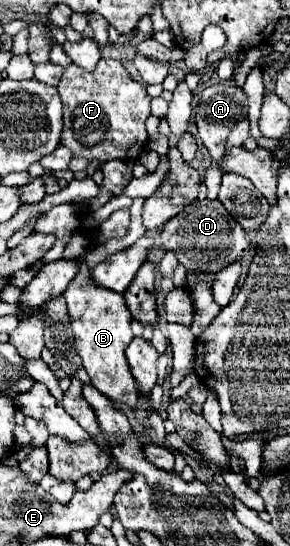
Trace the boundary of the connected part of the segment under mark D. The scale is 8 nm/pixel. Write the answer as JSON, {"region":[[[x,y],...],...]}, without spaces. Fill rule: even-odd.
{"region":[[[208,198],[192,202],[186,210],[182,210],[182,214],[170,218],[160,230],[160,242],[164,252],[174,252],[186,270],[196,272],[220,272],[232,262],[242,260],[252,248],[250,234],[234,218],[230,218],[222,202]]]}

